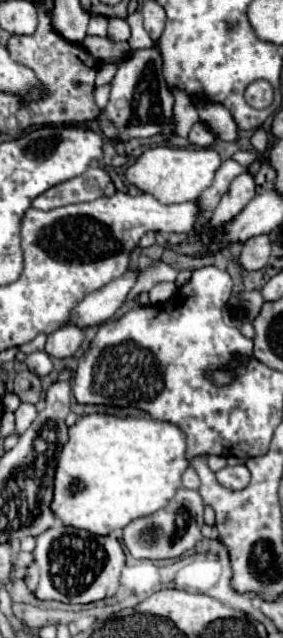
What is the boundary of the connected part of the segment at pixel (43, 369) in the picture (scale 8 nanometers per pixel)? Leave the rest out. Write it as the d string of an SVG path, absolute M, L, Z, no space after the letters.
M33 351L33 353L29 353L27 359L25 359L25 365L35 375L47 375L53 369L53 363L51 363L51 359L49 359L49 355L45 351Z

